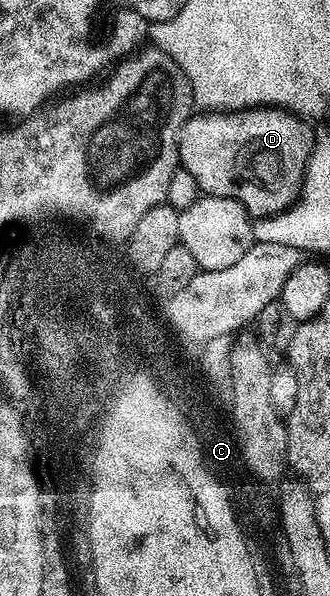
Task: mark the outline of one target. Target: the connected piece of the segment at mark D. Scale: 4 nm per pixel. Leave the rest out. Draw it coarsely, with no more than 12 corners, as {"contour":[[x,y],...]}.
{"contour":[[285,108],[200,112],[180,166],[253,216],[296,201],[314,130]]}

